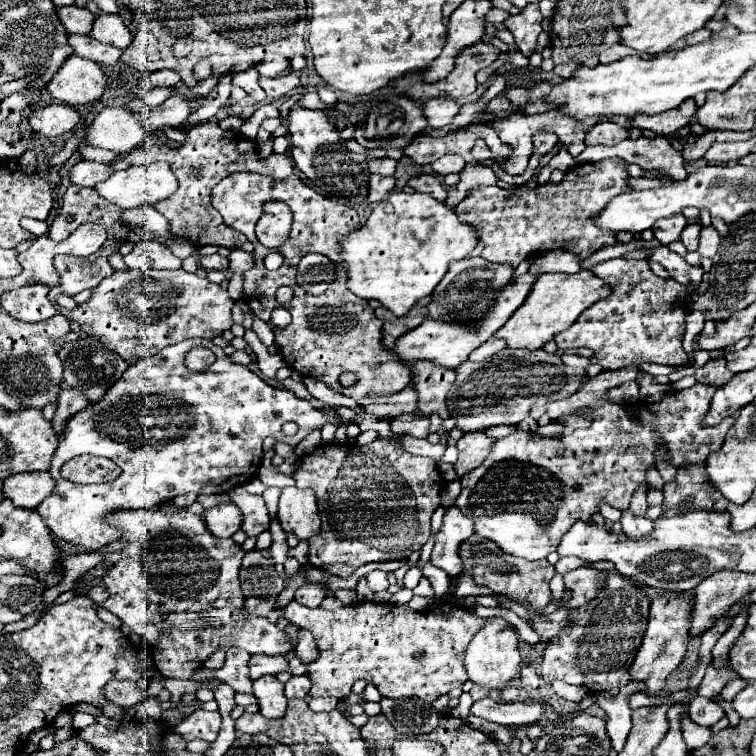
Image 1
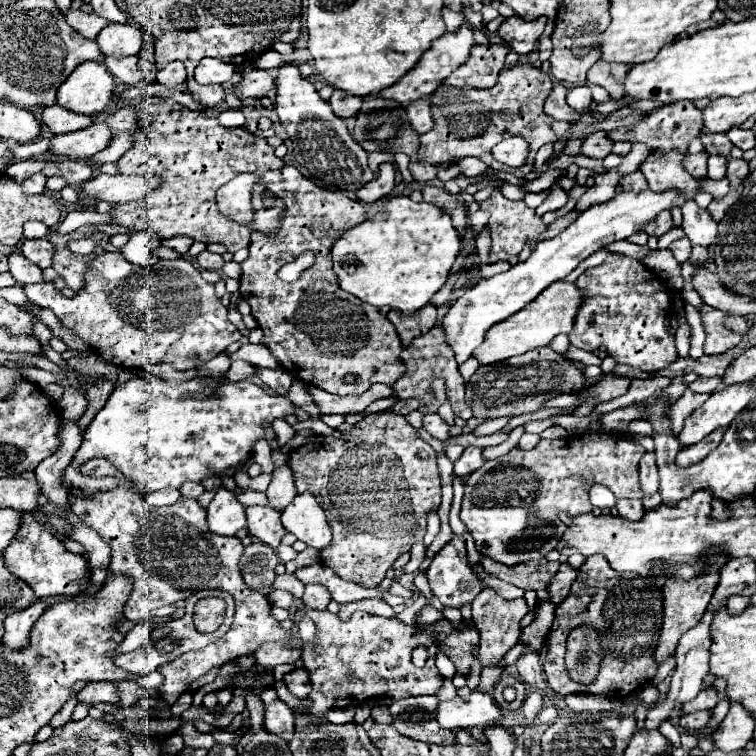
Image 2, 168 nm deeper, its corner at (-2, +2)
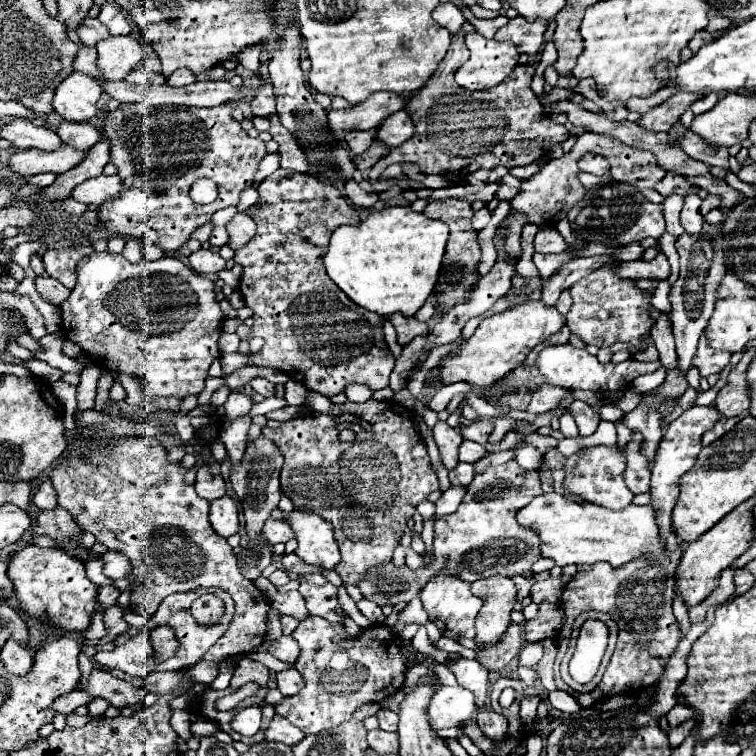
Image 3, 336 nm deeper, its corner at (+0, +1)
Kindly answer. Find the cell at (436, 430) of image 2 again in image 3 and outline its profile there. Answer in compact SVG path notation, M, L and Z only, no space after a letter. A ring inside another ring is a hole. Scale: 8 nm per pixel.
M439 421L433 429L433 439L437 443L437 449L439 449L439 455L441 455L441 461L445 465L447 471L455 469L455 465L459 463L459 445L463 441L459 429L455 433L455 429L451 429L447 423Z

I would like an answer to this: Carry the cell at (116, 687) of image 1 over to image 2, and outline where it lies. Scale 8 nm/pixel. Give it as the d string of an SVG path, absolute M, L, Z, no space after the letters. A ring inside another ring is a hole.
M91 682L77 694L77 700L91 702L91 704L99 704L99 702L117 704L119 702L119 690L113 682Z

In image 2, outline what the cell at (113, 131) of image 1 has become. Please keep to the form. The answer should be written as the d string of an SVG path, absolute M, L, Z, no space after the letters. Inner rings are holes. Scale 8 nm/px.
M97 122L83 130L53 136L51 152L67 156L71 160L87 160L87 158L95 156L97 152L105 150L111 144L113 134L115 132L109 128L107 122Z

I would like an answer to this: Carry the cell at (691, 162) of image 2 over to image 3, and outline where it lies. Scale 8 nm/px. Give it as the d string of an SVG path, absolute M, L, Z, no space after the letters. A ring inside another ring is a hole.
M667 173L665 179L661 179L661 181L655 185L655 189L657 189L663 197L669 197L669 195L687 195L691 189L693 189L693 191L699 191L697 187L691 187L685 177L675 175L675 173Z

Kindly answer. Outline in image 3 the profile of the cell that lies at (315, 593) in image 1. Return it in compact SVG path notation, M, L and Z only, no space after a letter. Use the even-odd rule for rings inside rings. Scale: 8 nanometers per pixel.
M307 573L299 581L299 593L303 595L309 615L319 615L329 623L343 623L343 607L337 601L337 587L331 585L321 573Z

